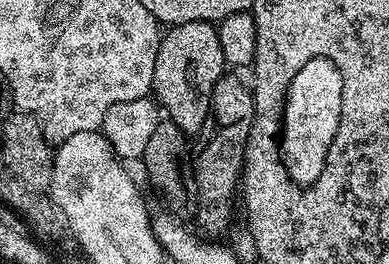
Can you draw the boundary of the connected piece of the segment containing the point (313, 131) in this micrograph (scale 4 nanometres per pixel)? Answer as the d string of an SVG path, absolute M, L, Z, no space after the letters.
M313 58L313 62L305 62L305 66L297 70L289 86L287 98L283 101L281 159L295 184L306 186L317 182L317 178L321 178L321 170L325 170L327 155L341 122L342 85L341 70L337 70L333 61Z

